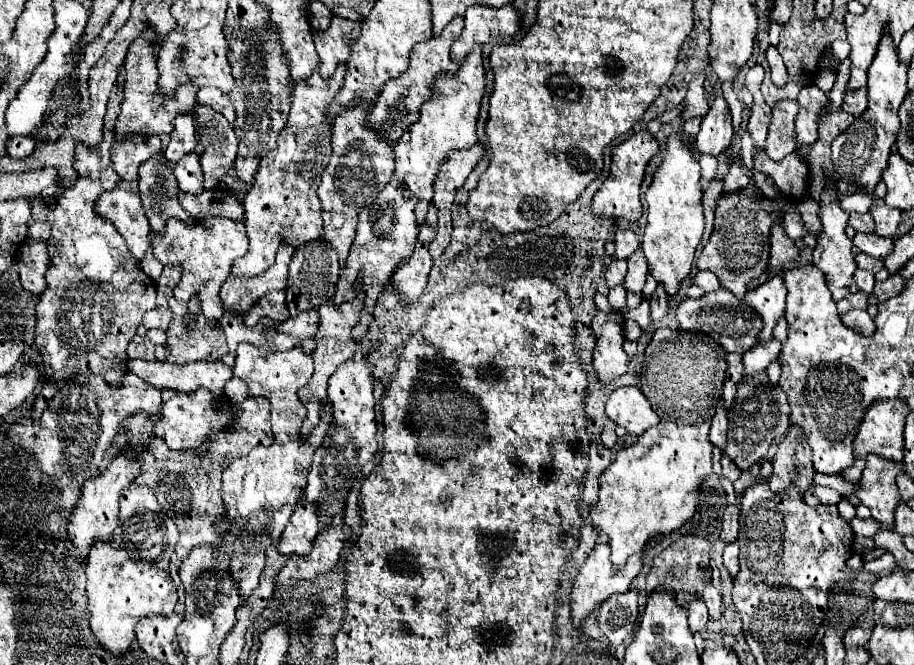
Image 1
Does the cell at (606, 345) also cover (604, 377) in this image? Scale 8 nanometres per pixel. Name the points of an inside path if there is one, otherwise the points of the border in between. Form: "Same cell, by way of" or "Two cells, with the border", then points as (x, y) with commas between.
Same cell, by way of (611, 361)

